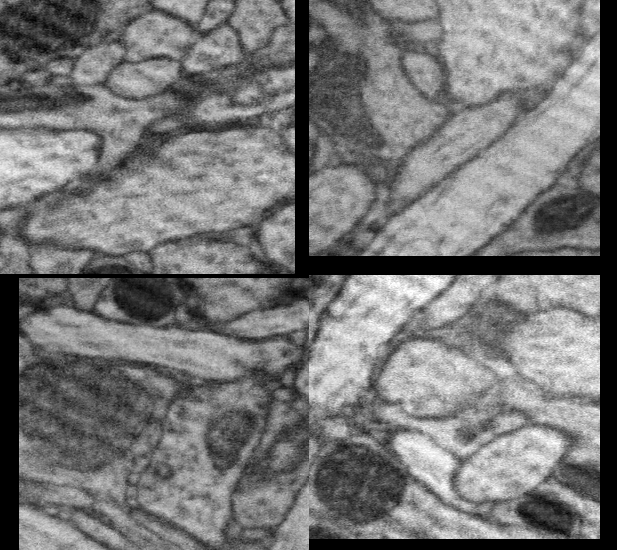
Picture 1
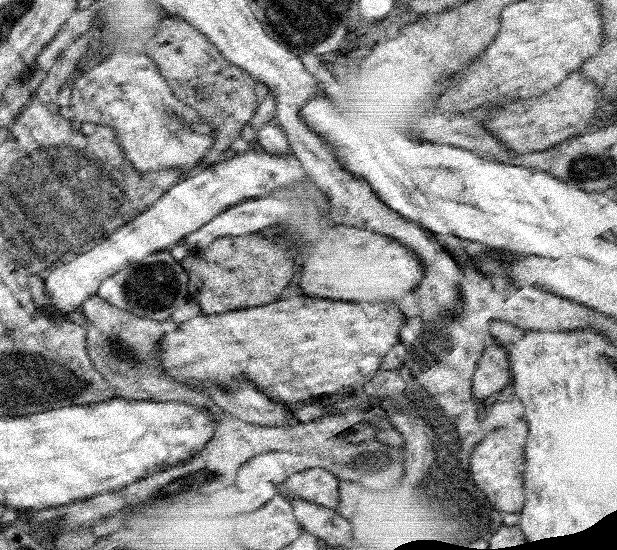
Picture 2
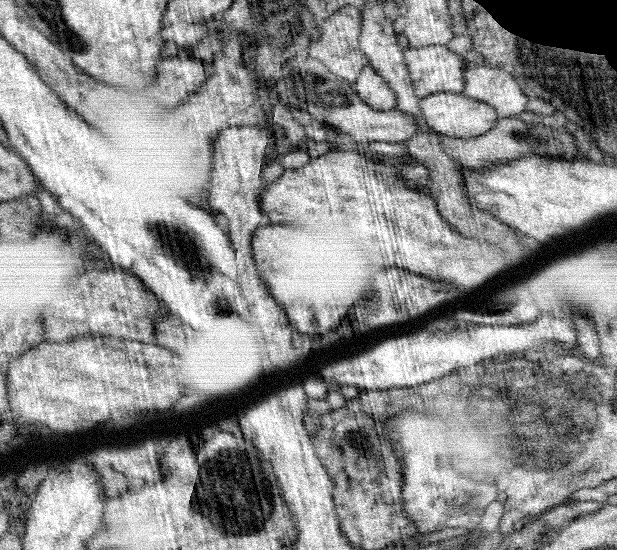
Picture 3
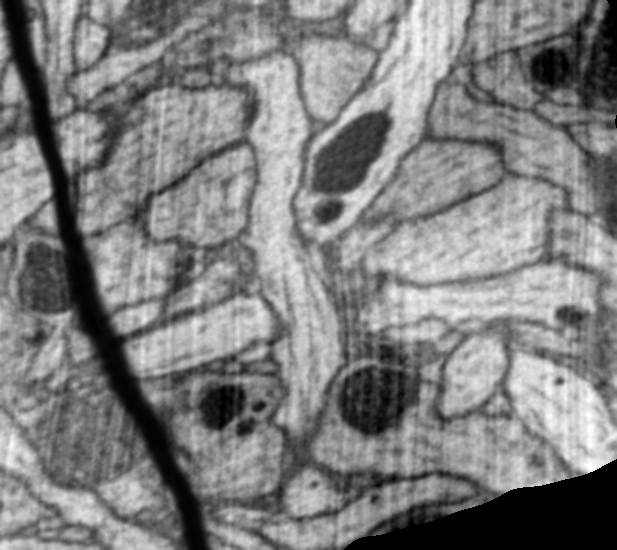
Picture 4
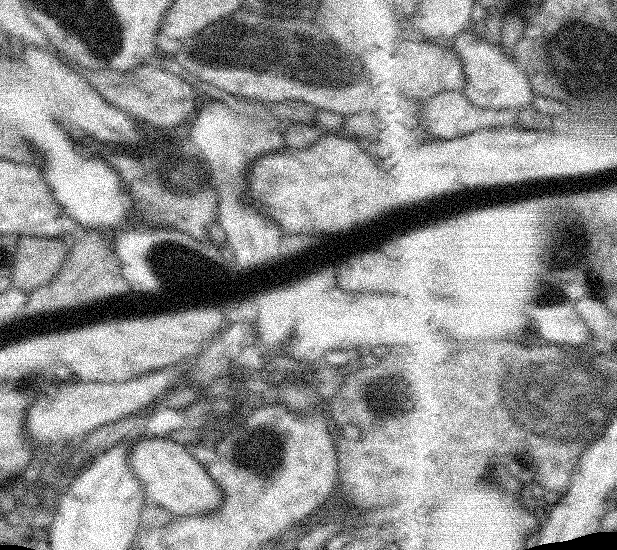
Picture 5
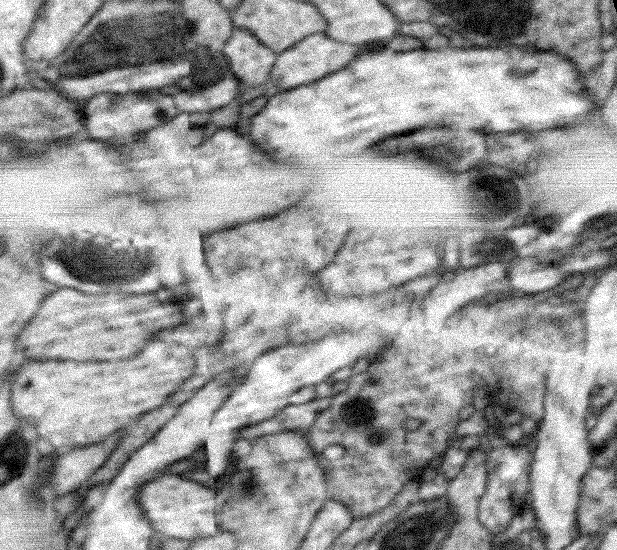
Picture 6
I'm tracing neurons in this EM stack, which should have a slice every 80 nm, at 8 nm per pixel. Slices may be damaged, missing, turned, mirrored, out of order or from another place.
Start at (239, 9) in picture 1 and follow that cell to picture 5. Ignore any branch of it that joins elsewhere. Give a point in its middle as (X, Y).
(342, 14)

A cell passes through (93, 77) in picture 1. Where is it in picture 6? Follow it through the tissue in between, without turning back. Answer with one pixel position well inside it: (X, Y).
(353, 15)

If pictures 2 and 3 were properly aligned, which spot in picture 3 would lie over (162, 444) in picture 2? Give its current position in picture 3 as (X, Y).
(554, 199)

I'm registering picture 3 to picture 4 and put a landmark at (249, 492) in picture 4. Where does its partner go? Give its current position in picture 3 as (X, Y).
(374, 540)

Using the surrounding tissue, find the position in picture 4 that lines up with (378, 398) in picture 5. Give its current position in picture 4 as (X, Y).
(230, 403)

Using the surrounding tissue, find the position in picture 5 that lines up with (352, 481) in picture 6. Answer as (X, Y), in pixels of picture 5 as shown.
(366, 468)

